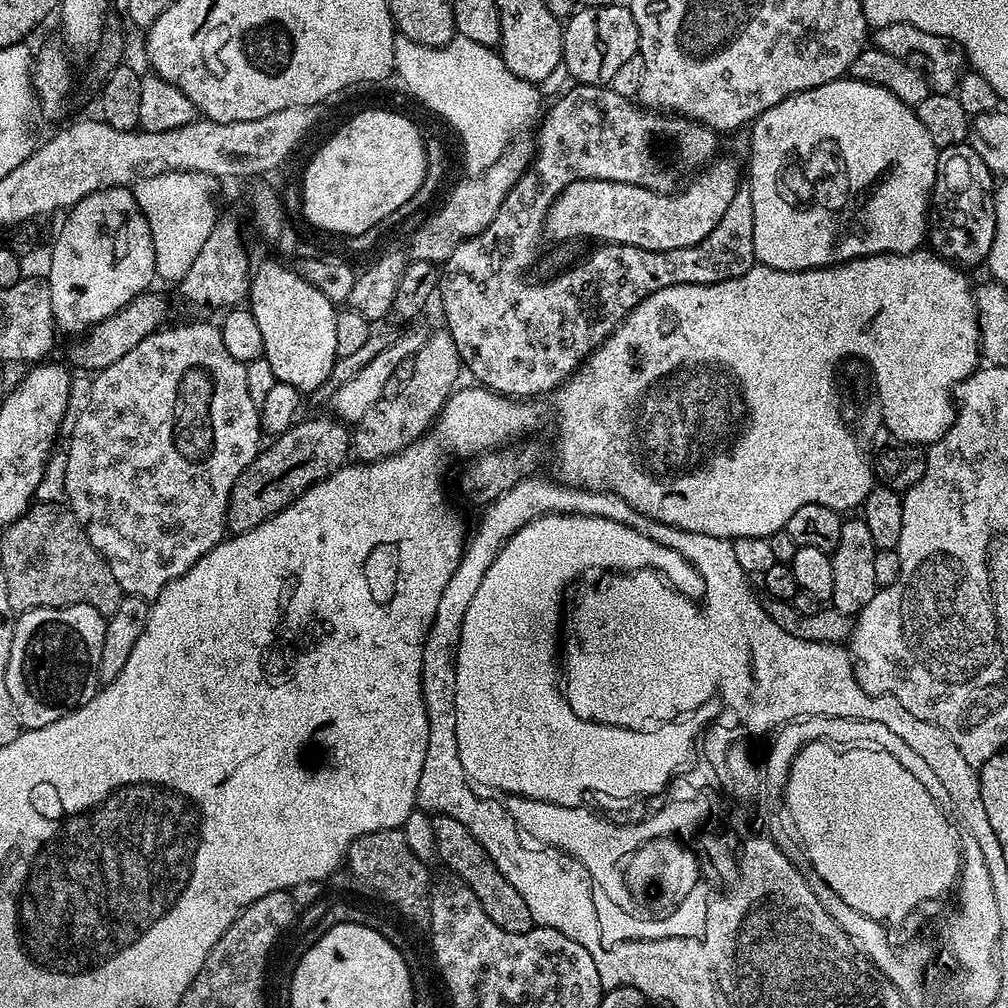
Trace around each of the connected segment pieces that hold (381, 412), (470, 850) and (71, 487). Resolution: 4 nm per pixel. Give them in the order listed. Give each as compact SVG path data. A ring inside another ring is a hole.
M447 330L429 331L412 361L414 375L406 386L402 386L402 394L370 406L370 410L366 410L366 414L362 414L360 421L351 429L350 448L354 456L356 452L357 461L384 460L420 439L433 427L448 397L456 391L456 379L462 373L462 365L458 346L454 346L454 338Z
M436 814L431 820L432 840L436 843L436 852L444 863L443 867L462 878L462 882L466 882L466 886L474 890L474 898L478 898L482 910L486 910L490 922L494 922L494 926L502 926L502 930L510 934L529 932L534 926L530 906L526 906L522 894L518 894L518 890L514 890L514 886L510 886L510 882L502 878L502 870L494 866L482 842L478 842L478 838L474 838L474 834L470 834L470 830L466 830L466 826L462 826L462 822L454 818Z
M180 324L177 328L161 327L152 332L134 350L130 350L123 358L118 358L114 366L106 366L91 377L92 389L88 392L88 401L84 409L76 416L76 425L72 428L72 441L68 444L68 454L63 457L65 462L65 492L67 507L71 508L78 522L84 527L85 534L90 538L94 550L98 550L104 561L110 566L114 578L118 582L121 593L129 596L140 596L151 601L174 578L186 574L198 558L205 556L214 545L219 544L226 536L226 510L230 490L234 482L250 466L250 462L261 451L260 413L258 406L250 398L250 390L246 390L246 370L244 364L230 358L230 350L226 350L226 342L222 342L219 327L213 324Z

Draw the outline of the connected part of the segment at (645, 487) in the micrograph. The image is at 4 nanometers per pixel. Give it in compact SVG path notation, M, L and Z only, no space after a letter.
M917 250L915 252L883 252L877 256L863 256L857 260L847 260L844 264L832 264L828 268L811 268L801 272L787 272L786 270L774 270L767 268L765 264L756 264L746 270L740 277L732 277L729 280L714 282L713 284L674 284L668 285L662 290L647 296L634 310L629 312L623 320L617 324L616 329L604 338L604 341L593 350L588 359L555 389L556 396L556 468L559 479L565 484L571 484L573 488L589 488L599 492L613 492L618 498L626 498L634 510L646 514L652 520L666 522L675 528L682 528L697 532L698 534L710 534L723 540L737 540L743 536L773 536L775 532L787 529L790 522L790 514L798 510L803 504L821 504L827 508L833 508L835 512L847 513L847 508L859 509L864 503L866 494L870 494L873 485L866 482L865 473L860 468L852 471L852 440L848 440L848 432L840 428L840 420L836 420L836 396L832 396L832 367L836 365L836 356L844 356L844 352L860 352L860 356L868 356L872 360L872 368L876 368L876 380L880 380L880 396L884 396L884 416L888 416L888 424L896 428L896 436L908 436L908 440L921 440L925 446L931 446L937 440L941 440L950 430L953 420L956 418L957 409L954 407L954 393L959 385L963 384L973 372L976 371L982 360L982 337L980 334L980 313L976 311L976 297L974 284L971 284L963 276L961 269L951 260L943 260L936 255L935 251Z

